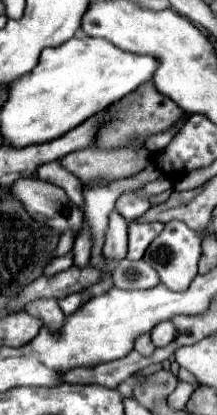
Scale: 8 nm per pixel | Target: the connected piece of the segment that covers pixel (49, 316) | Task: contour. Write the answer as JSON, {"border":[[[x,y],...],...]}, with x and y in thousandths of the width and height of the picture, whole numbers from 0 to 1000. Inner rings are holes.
{"border":[[[253,718],[124,728],[124,733],[115,733],[115,747],[124,747],[143,761],[198,771],[198,781],[207,781],[207,786],[235,786],[235,790],[281,786],[281,781],[290,781],[290,766],[300,766],[300,761],[281,757],[281,742],[272,742],[272,733],[263,733]]]}

